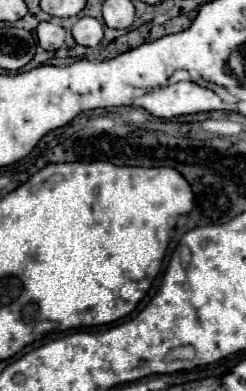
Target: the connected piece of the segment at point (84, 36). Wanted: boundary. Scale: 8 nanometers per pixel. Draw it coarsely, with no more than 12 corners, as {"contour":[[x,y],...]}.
{"contour":[[80,18],[72,36],[80,46],[98,46],[104,28],[96,18]]}

